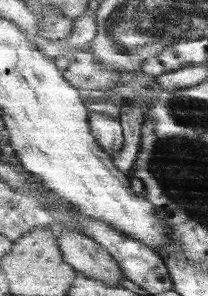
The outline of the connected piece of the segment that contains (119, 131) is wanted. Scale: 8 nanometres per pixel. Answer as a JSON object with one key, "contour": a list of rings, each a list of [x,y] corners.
{"contour":[[[90,112],[90,125],[100,145],[110,154],[117,154],[124,149],[124,127],[120,119],[113,119],[99,112]]]}

